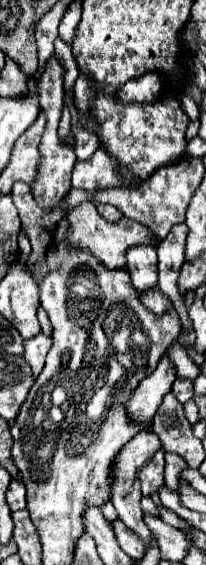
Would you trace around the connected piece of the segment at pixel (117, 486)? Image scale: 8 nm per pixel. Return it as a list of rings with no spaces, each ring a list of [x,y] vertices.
[[[141,431],[137,433],[113,459],[113,465],[111,465],[111,475],[113,475],[113,481],[111,481],[111,503],[115,505],[119,517],[123,519],[123,523],[133,529],[139,539],[145,543],[145,549],[149,549],[149,541],[151,541],[151,531],[147,529],[147,525],[143,523],[143,511],[139,507],[139,501],[141,501],[141,489],[139,489],[139,471],[141,467],[145,467],[145,463],[149,463],[149,459],[155,455],[155,451],[161,447],[161,441],[157,439],[155,433],[151,431]]]

